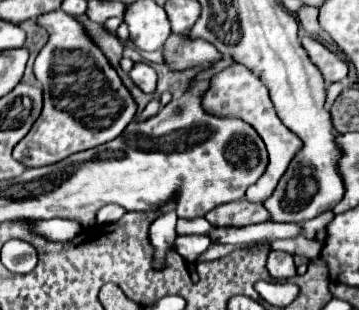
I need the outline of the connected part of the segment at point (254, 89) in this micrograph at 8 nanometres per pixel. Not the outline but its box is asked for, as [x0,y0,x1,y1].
[202,66,300,204]

